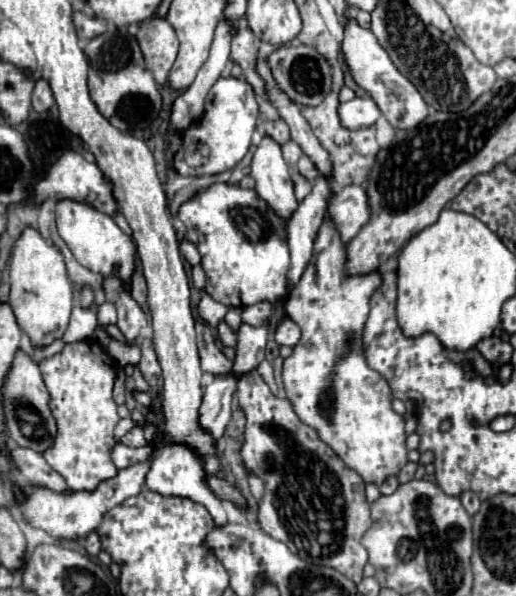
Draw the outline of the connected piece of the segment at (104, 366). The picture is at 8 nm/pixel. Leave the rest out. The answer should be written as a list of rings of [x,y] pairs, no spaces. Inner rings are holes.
[[[79,341],[65,345],[61,353],[45,359],[41,375],[51,397],[49,409],[57,421],[57,435],[43,457],[71,489],[93,491],[97,483],[117,475],[117,467],[111,461],[113,429],[119,423],[117,403],[111,393],[115,381],[113,361],[99,343]]]

